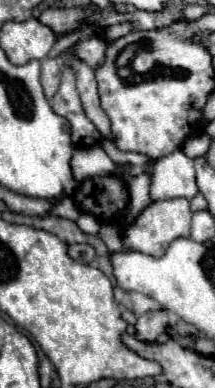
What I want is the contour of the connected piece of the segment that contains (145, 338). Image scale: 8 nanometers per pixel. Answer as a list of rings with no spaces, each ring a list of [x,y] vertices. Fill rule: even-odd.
[[[152,310],[148,314],[142,314],[138,322],[134,324],[136,328],[136,338],[140,342],[154,342],[160,334],[164,334],[164,328],[168,324],[168,314],[164,310]]]

